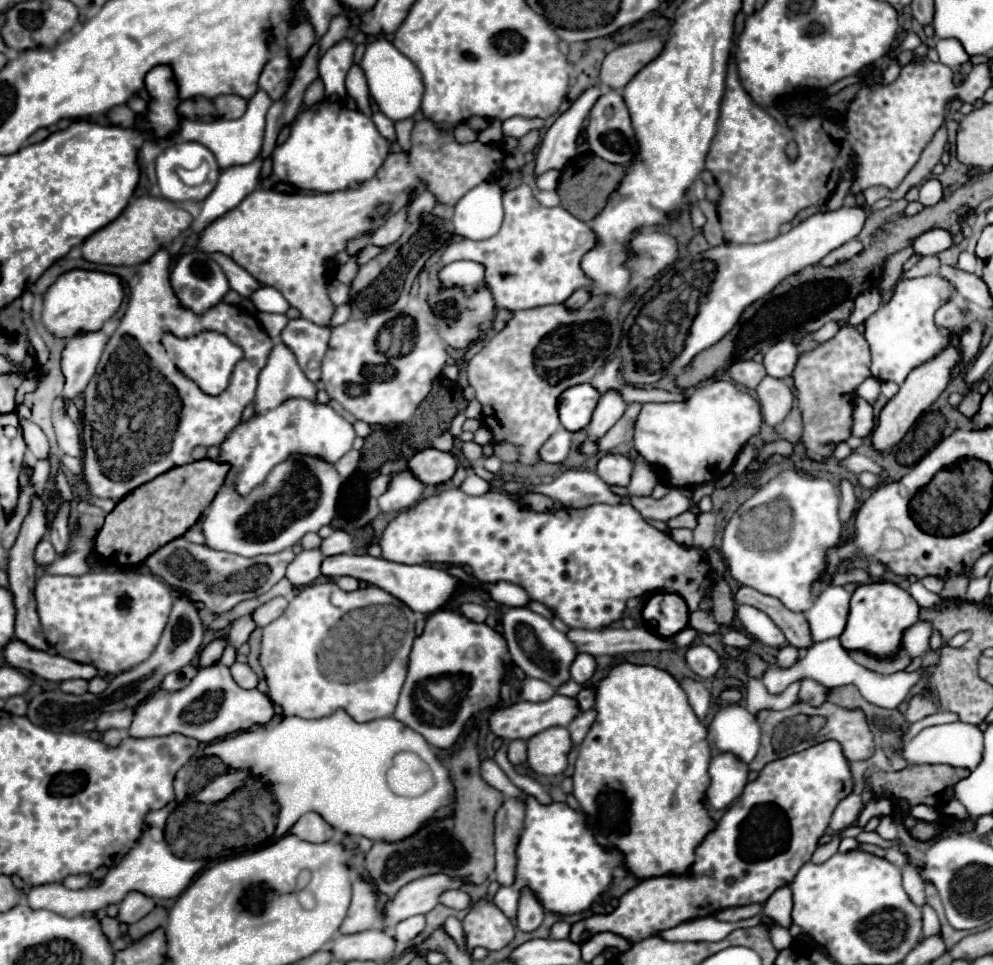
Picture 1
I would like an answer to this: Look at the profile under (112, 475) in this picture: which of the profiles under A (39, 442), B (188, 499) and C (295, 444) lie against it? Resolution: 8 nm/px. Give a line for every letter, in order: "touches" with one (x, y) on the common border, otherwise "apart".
A: apart
B: touches (155, 477)
C: touches (231, 432)

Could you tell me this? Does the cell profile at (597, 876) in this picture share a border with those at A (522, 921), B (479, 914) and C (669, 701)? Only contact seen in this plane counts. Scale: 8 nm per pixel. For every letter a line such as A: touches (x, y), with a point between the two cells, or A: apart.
A: touches (534, 894)
B: touches (502, 912)
C: touches (597, 842)

